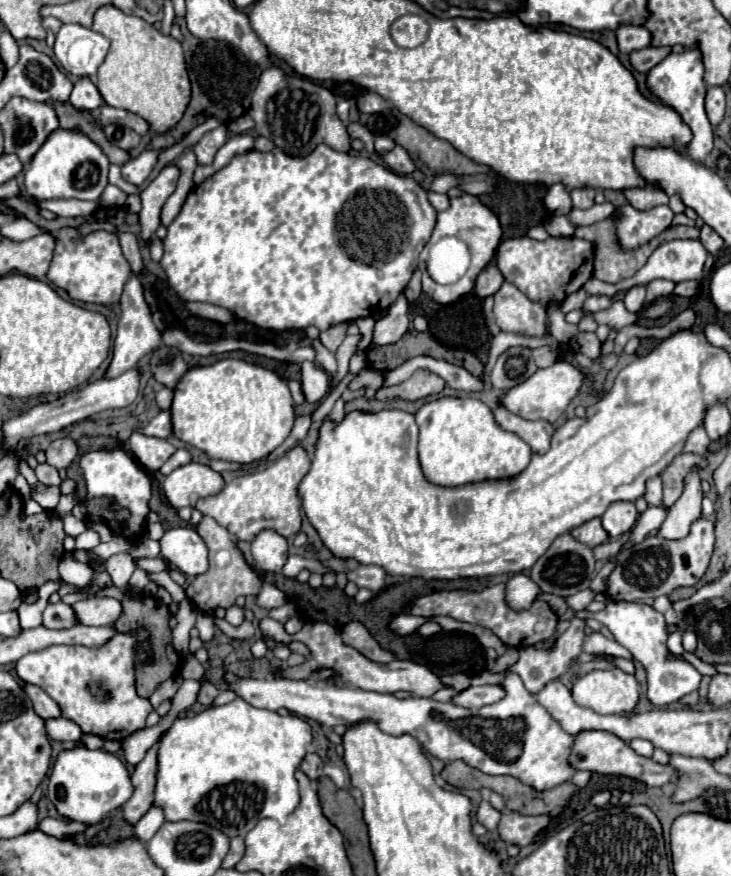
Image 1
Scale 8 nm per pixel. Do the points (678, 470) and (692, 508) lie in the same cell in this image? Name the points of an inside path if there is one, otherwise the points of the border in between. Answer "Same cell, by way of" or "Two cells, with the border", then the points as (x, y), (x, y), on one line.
Two cells, with the border (666, 508), (670, 508), (675, 504), (684, 493), (685, 479), (688, 477), (688, 474), (693, 469), (698, 469), (701, 472)

